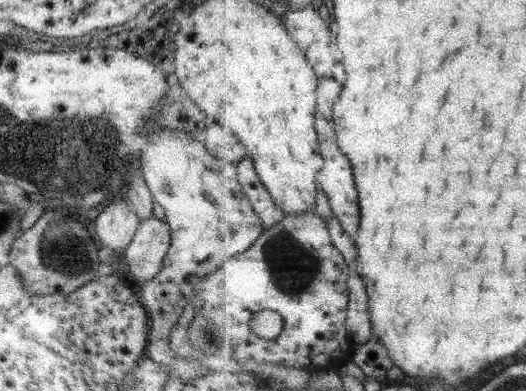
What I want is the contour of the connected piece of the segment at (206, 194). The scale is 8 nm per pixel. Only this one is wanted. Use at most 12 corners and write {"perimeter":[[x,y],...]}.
{"perimeter":[[152,124],[140,158],[171,245],[137,293],[146,354],[266,226],[238,162]]}

